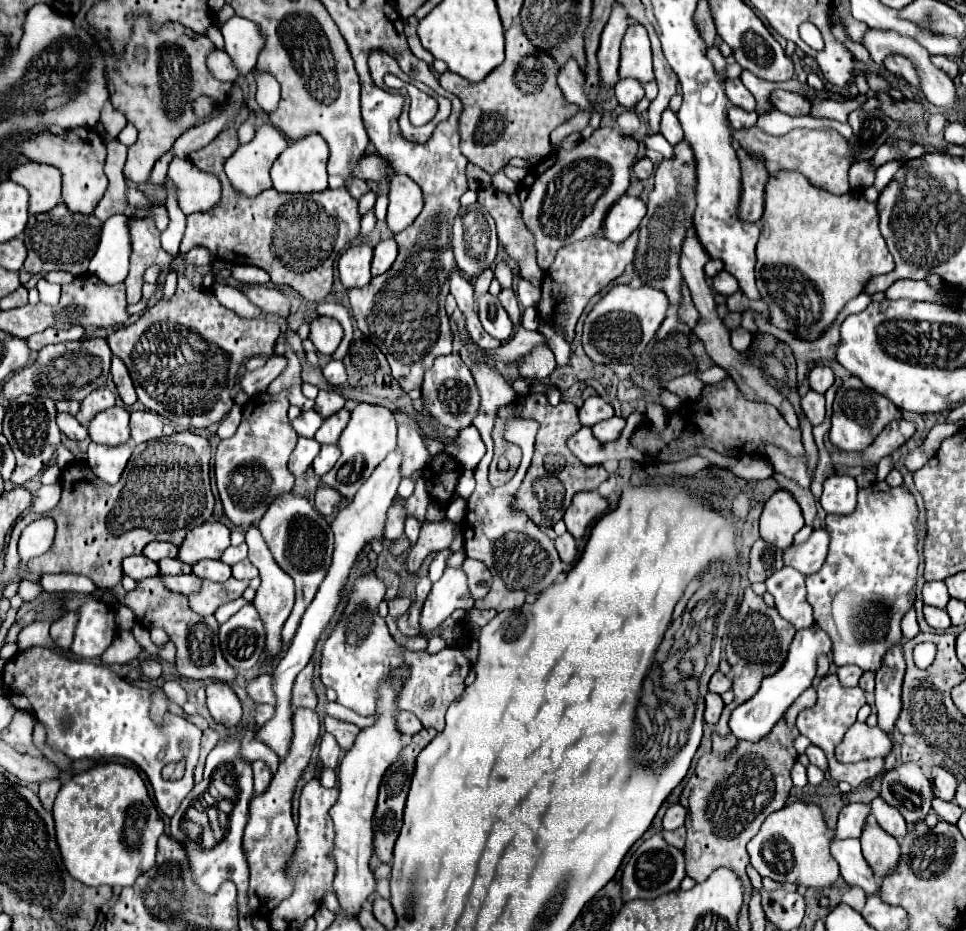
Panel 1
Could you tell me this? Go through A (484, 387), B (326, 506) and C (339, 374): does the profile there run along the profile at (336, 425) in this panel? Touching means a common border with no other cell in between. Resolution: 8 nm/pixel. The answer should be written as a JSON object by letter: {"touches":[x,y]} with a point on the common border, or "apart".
{"A":"apart","B":"apart","C":"apart"}

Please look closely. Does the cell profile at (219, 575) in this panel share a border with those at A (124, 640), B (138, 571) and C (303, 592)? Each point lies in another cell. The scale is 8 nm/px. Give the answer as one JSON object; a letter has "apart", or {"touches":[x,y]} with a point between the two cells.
{"A":"apart","B":"apart","C":"apart"}

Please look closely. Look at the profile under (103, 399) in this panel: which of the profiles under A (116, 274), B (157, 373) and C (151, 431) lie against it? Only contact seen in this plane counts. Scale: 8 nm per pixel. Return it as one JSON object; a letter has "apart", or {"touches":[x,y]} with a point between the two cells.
{"A":"apart","B":"apart","C":"apart"}

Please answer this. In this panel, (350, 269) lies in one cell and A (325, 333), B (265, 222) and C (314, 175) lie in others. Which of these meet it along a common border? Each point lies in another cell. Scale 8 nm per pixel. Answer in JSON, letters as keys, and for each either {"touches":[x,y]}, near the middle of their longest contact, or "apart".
{"A":"apart","B":{"touches":[343,250]},"C":"apart"}

